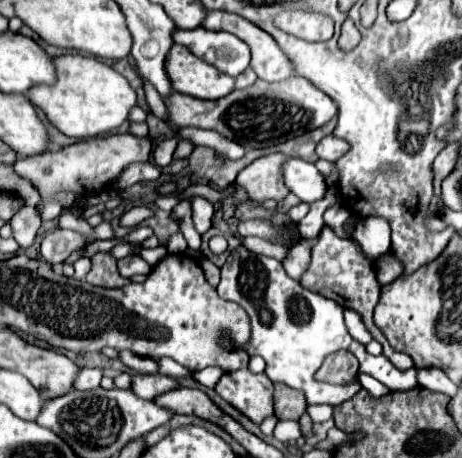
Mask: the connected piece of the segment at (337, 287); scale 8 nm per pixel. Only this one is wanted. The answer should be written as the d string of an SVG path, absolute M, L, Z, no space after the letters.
M324 226L320 232L320 238L316 240L314 248L312 248L312 264L306 270L306 276L302 276L302 286L306 286L308 290L334 300L340 306L346 306L350 310L356 310L366 328L370 330L370 334L374 336L374 340L382 345L383 354L400 370L407 370L414 366L414 362L410 360L410 356L402 354L394 350L386 336L380 332L380 328L374 324L374 308L378 304L380 298L380 284L376 282L376 274L374 274L374 266L364 258L364 254L360 252L360 246L354 240L342 240L338 238L333 228Z

